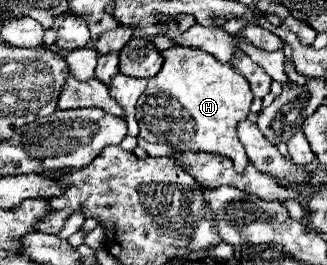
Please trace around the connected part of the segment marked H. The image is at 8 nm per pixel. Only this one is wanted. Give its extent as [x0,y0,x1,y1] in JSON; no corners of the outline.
[136,46,254,172]

